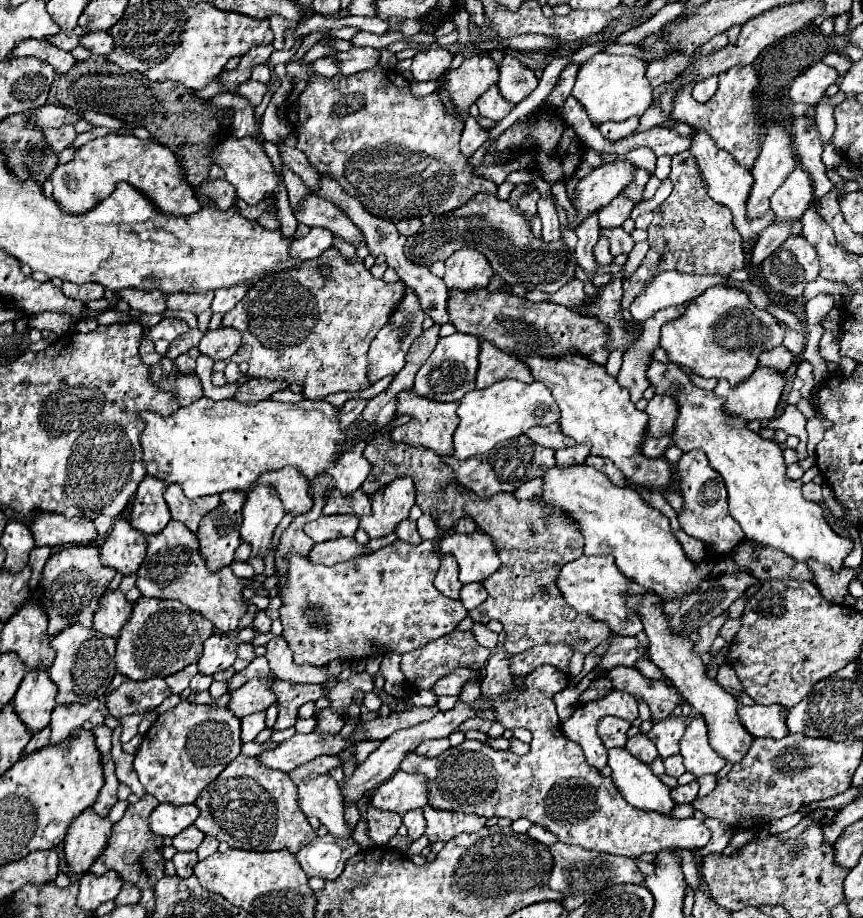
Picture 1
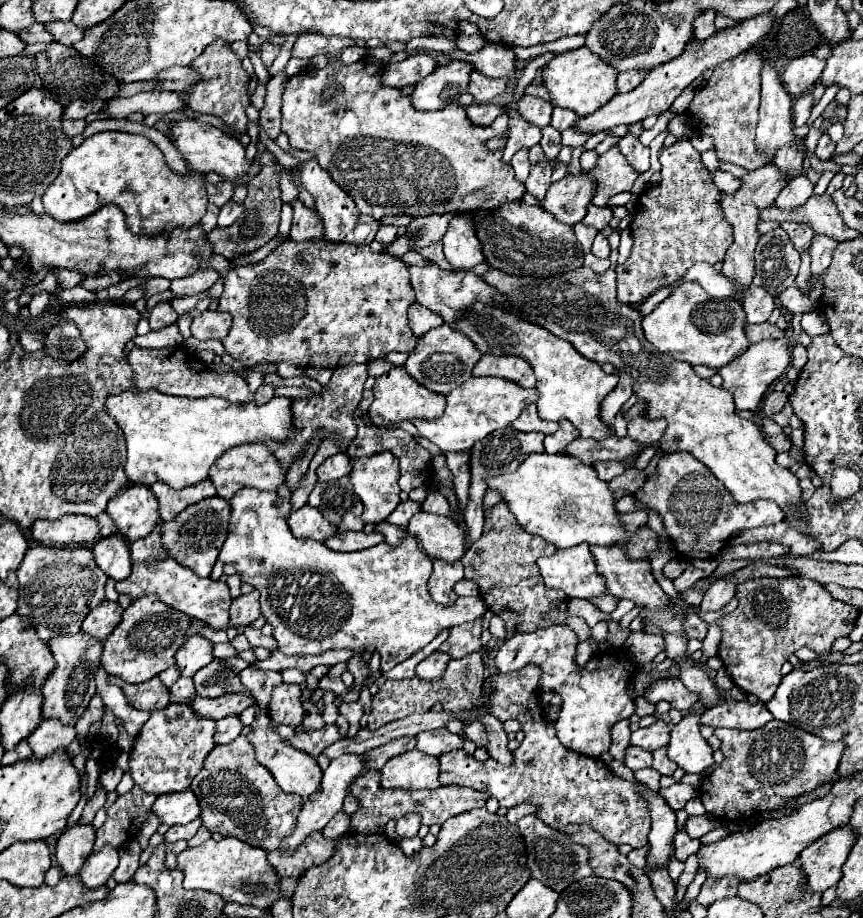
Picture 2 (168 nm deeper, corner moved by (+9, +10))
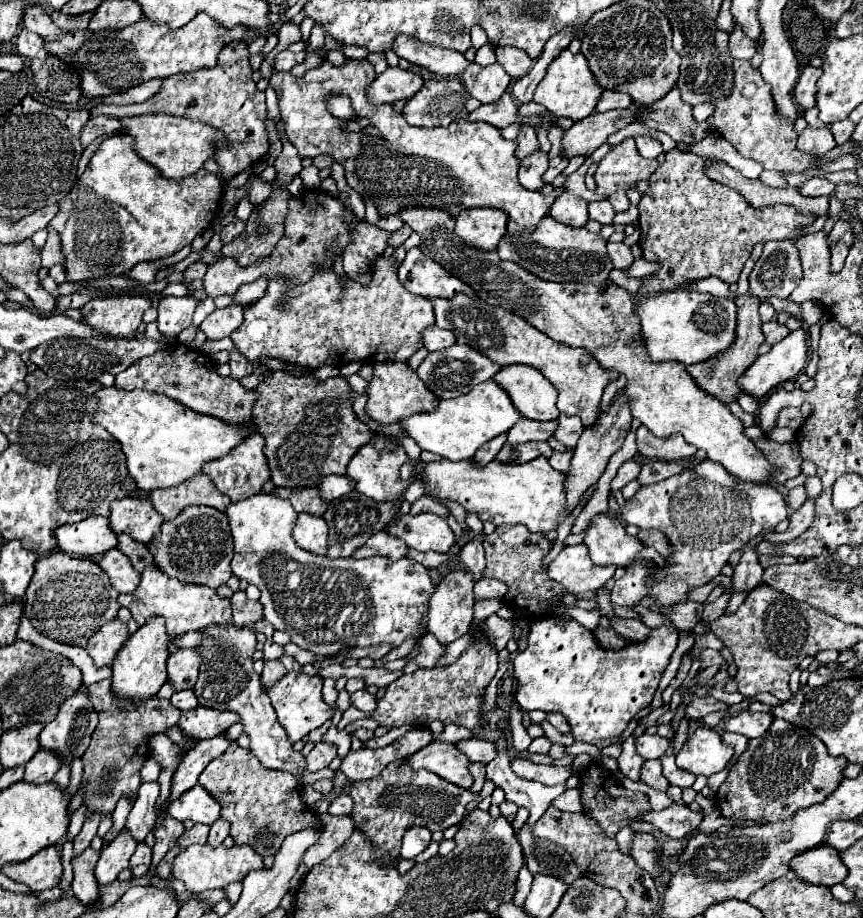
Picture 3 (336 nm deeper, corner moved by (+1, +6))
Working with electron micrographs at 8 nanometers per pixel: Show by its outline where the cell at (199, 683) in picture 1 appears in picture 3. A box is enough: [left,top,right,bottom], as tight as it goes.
[171,690,199,710]

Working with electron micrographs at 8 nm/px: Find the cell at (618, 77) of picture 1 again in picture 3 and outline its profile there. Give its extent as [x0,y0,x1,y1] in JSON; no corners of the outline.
[533,50,603,120]

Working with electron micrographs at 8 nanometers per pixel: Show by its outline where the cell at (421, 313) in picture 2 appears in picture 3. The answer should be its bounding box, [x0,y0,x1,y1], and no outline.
[423,326,455,352]

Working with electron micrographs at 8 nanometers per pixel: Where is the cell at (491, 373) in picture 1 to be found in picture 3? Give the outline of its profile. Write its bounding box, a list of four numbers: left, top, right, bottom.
[493,364,559,420]

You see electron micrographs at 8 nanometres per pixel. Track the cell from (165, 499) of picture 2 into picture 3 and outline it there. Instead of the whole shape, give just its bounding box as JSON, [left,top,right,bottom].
[149,474,229,520]

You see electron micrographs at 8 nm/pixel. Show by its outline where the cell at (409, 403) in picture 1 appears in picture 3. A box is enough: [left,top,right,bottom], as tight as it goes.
[365,362,439,426]

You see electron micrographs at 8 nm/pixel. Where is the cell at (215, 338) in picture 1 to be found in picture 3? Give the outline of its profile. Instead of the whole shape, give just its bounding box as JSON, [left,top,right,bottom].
[199,304,243,340]

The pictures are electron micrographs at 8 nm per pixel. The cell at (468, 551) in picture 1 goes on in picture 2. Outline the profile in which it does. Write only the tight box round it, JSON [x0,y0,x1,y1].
[407,512,465,560]

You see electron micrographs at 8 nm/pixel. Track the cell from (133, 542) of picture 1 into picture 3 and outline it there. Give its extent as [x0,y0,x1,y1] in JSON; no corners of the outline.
[99,548,141,592]

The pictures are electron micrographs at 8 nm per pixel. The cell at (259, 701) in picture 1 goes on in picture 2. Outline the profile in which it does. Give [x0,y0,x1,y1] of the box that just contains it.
[189,694,251,720]

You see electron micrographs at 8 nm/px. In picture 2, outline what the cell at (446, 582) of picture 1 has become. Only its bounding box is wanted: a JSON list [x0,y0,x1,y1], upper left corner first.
[429,560,463,606]

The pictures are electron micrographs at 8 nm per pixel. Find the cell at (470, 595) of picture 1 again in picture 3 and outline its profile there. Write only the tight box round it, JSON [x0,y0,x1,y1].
[473,578,507,600]

